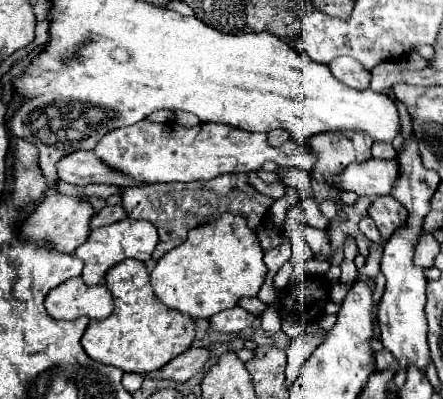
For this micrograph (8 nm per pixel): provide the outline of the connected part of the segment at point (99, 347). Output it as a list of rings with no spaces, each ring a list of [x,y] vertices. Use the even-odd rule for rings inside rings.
[[[121,261],[121,265],[109,269],[105,283],[113,295],[115,309],[107,319],[91,321],[81,337],[81,345],[91,359],[143,375],[161,369],[189,349],[195,337],[193,319],[161,305],[149,283],[147,267],[141,261]]]

